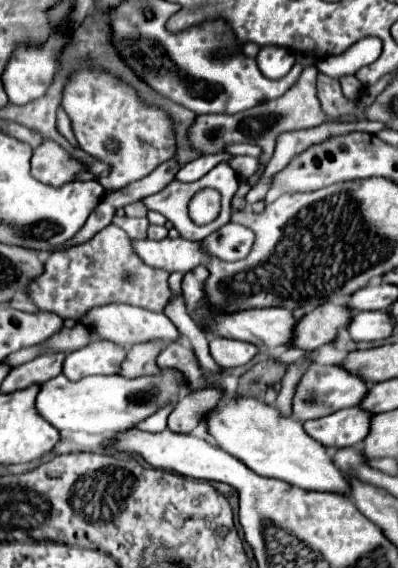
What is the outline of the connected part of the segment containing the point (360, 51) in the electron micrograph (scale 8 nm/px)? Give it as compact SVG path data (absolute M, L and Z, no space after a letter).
M378 38L362 40L358 46L352 46L342 56L328 56L316 62L318 70L326 76L340 80L342 76L356 74L362 66L372 64L382 52L382 42Z

